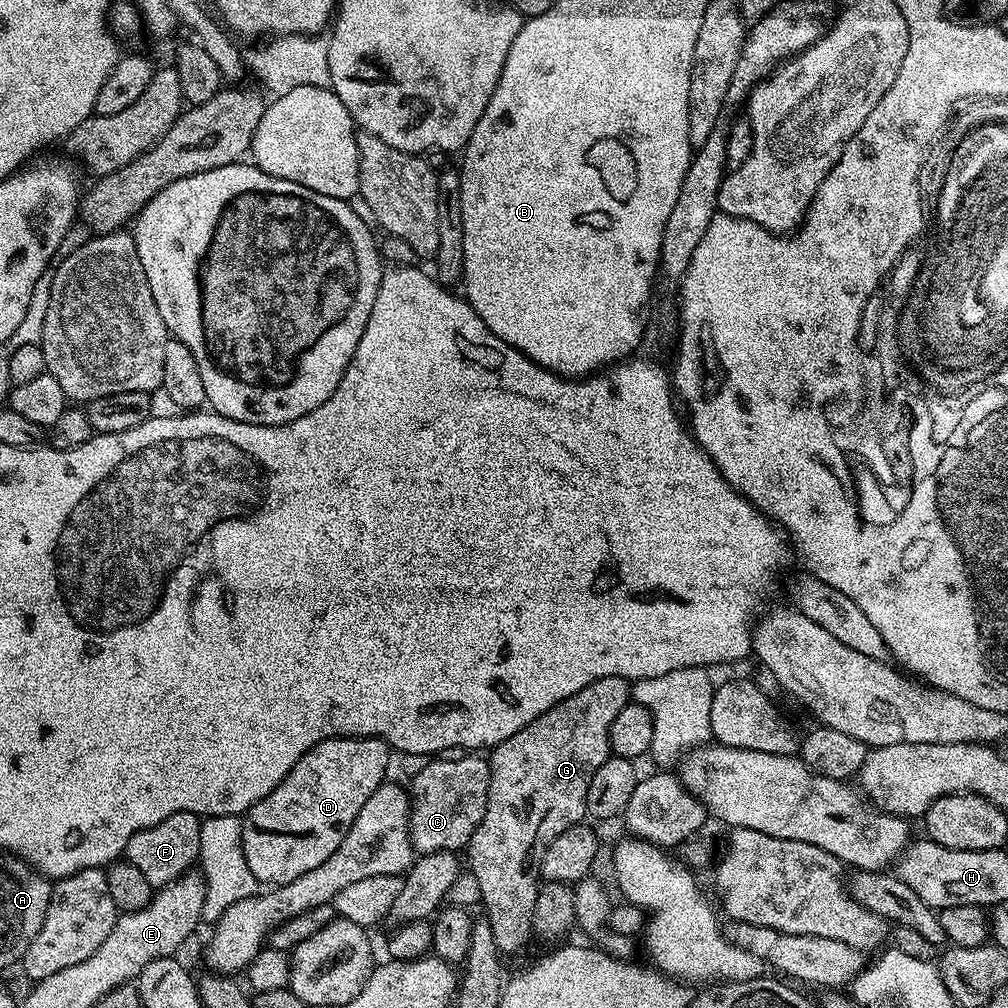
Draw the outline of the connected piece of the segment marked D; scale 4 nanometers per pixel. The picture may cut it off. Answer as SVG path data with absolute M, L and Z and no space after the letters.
M333 736L302 754L280 785L243 813L242 850L246 854L246 864L250 866L250 874L254 874L261 885L283 886L294 882L294 878L302 878L302 874L314 870L314 866L322 866L322 862L342 846L342 838L346 838L350 826L354 826L354 818L358 818L358 810L362 810L370 794L385 783L388 752L389 745L379 738Z

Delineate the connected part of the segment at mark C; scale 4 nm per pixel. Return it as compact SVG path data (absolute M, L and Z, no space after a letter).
M468 754L457 761L451 758L432 758L412 780L410 799L412 819L410 835L417 853L455 852L467 849L474 830L486 814L490 790L490 766L480 754Z

